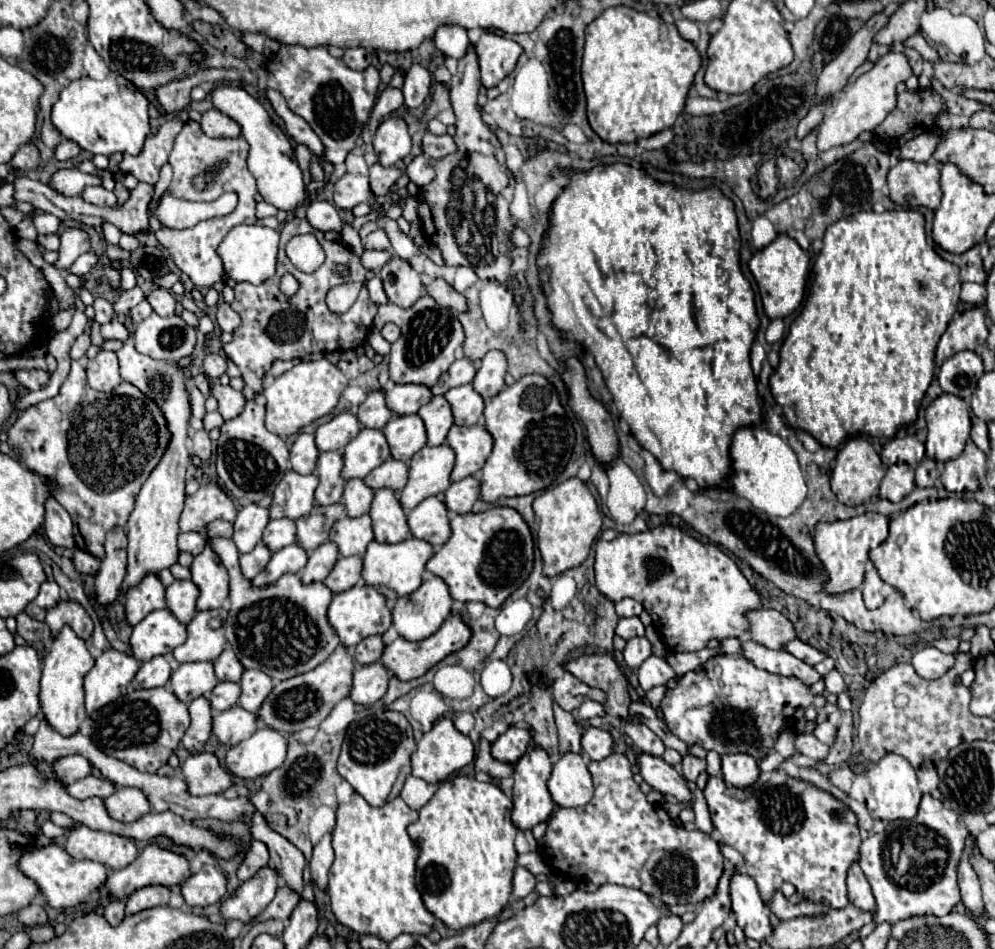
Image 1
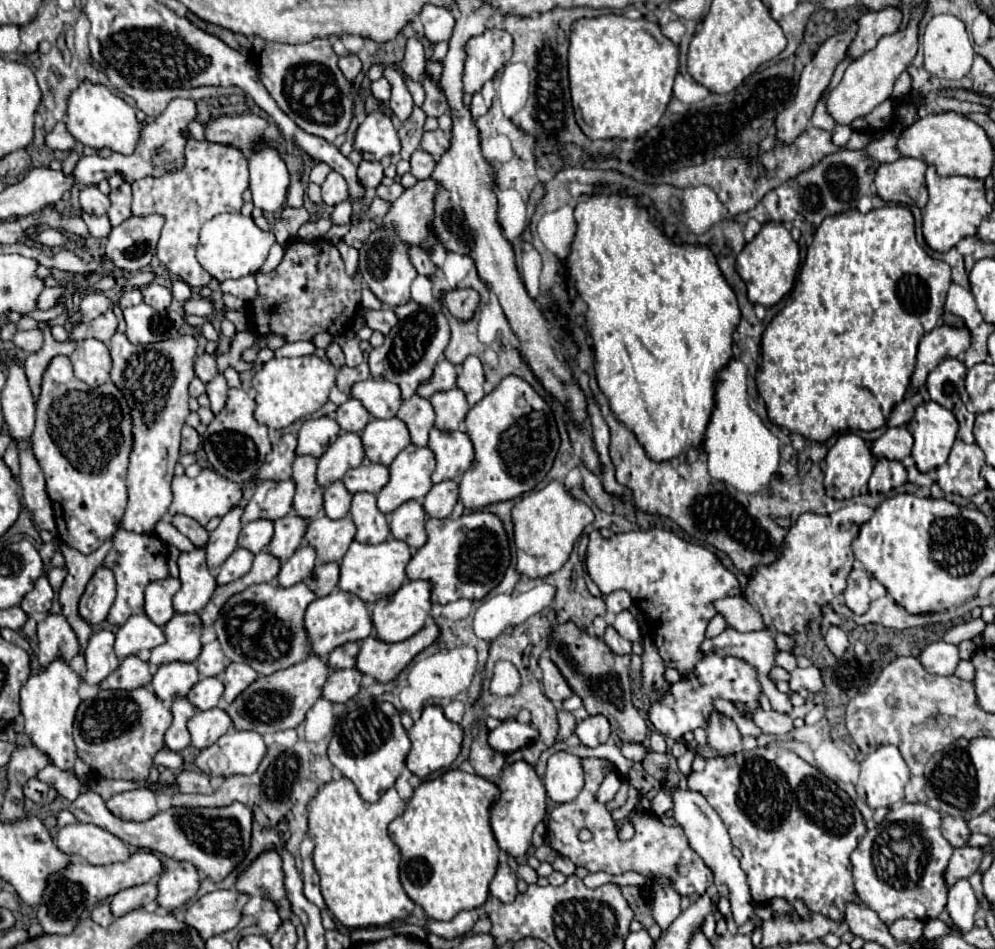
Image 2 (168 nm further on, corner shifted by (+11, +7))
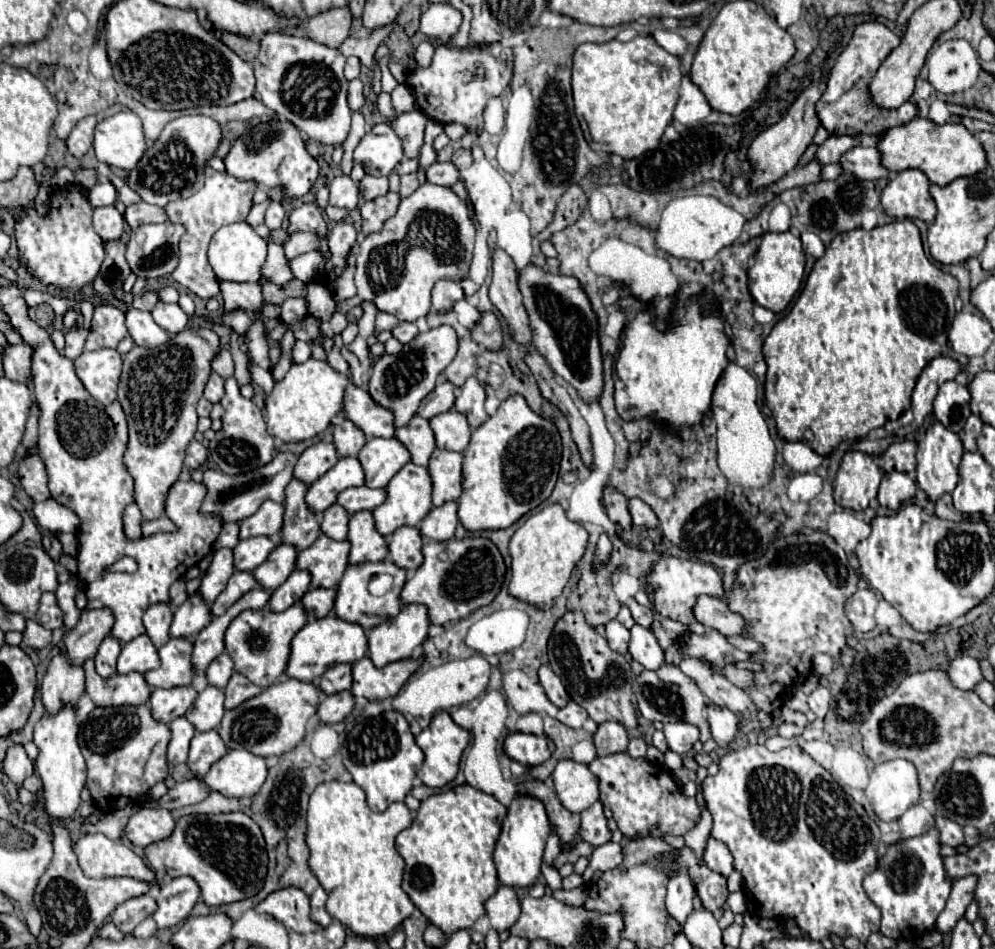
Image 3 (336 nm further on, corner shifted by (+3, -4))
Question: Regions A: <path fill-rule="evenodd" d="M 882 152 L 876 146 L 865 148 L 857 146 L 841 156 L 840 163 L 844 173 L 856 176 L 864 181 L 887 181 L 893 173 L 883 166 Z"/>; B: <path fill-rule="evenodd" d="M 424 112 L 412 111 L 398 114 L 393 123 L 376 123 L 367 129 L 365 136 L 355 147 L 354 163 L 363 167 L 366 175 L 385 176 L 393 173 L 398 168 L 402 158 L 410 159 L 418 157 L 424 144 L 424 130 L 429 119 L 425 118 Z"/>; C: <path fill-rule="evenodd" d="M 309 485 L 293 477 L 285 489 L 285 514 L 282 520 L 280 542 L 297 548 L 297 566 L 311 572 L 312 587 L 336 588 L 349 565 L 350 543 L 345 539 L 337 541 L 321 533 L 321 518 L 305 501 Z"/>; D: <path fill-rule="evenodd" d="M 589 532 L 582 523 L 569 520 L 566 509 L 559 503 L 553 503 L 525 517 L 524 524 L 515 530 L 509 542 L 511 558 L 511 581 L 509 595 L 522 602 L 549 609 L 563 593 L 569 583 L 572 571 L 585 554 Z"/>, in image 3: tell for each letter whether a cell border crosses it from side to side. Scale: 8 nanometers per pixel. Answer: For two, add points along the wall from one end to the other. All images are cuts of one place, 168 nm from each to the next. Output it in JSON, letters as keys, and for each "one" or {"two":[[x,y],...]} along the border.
{"A":"one","B":{"two":[[391,123],[394,132],[401,140],[404,156]]},"C":{"two":[[322,533],[307,547],[298,551]]},"D":"one"}

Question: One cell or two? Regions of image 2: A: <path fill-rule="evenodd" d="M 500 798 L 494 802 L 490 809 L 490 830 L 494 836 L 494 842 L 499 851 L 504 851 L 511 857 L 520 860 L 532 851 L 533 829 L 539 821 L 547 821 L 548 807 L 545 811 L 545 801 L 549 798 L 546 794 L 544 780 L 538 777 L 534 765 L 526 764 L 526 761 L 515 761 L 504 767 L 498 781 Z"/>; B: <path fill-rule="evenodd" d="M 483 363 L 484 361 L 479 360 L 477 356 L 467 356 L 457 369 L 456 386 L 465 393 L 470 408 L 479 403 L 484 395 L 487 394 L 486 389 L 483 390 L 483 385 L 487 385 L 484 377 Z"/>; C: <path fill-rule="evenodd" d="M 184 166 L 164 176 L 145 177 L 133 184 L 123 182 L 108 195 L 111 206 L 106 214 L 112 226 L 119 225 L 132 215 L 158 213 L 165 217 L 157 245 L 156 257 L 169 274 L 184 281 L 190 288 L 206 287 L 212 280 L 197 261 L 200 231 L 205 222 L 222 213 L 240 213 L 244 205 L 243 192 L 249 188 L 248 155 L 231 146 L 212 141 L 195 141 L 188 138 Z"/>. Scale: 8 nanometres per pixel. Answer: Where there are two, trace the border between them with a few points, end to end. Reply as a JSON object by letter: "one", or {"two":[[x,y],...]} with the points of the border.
{"A":"one","B":"one","C":{"two":[[132,184],[131,199],[132,213]]}}

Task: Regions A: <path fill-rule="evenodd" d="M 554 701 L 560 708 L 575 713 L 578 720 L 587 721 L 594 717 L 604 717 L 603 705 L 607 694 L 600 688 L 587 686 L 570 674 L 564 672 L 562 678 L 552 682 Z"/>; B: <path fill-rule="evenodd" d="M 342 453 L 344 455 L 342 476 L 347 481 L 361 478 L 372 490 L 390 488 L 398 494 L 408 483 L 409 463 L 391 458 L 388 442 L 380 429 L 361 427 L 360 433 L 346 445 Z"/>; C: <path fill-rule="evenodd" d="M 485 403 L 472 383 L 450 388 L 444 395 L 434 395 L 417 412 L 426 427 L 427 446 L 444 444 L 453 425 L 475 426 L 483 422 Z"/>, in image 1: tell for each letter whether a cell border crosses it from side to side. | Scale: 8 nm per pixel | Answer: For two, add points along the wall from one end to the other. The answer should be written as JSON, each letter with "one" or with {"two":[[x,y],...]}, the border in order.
{"A":{"two":[[602,705],[593,699],[586,699],[576,709],[575,713]]},"B":{"two":[[390,458],[388,457],[376,466],[363,479]]},"C":{"two":[[444,395],[451,408],[455,424]]}}

